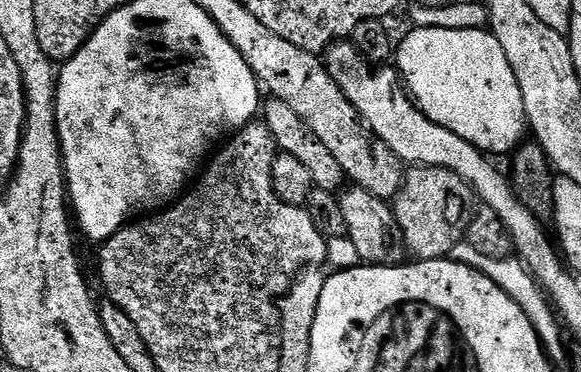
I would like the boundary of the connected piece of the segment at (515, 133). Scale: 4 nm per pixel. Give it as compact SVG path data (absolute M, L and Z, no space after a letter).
M414 27L397 44L396 70L410 98L433 123L464 137L479 151L509 156L527 138L516 73L489 30Z

